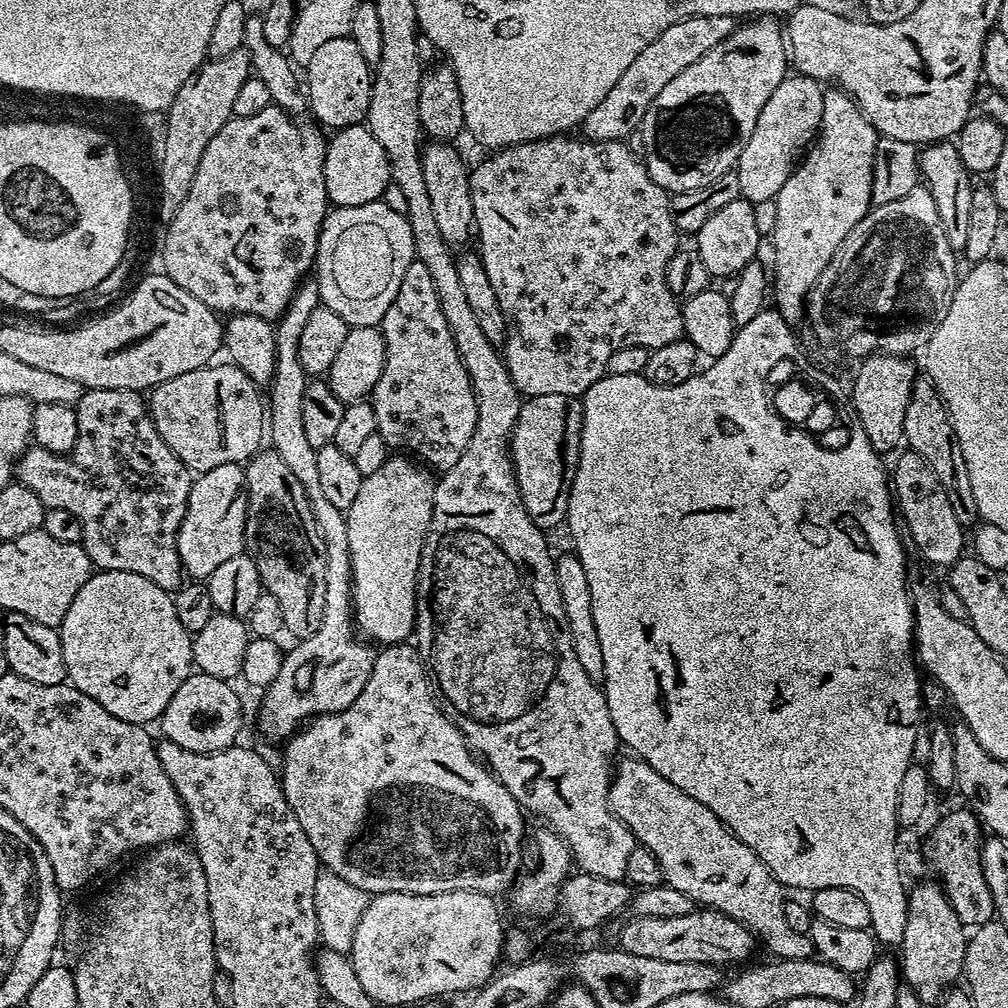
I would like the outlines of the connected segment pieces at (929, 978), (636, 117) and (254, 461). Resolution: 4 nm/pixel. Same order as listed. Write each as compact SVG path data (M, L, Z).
M939 883L920 884L908 892L906 934L898 946L898 967L903 983L912 987L922 1003L935 1005L961 979L968 937L966 925L958 918L954 906L950 906L948 895Z
M680 16L673 19L672 24L666 26L666 30L662 30L662 34L658 34L658 38L654 38L654 42L650 42L650 46L646 46L646 50L642 50L642 54L638 54L638 58L634 58L634 62L630 62L630 67L622 73L622 78L618 78L618 82L614 82L610 94L606 94L606 98L602 98L602 102L598 102L598 106L594 106L594 110L590 110L590 114L586 114L582 125L583 135L590 140L627 141L629 139L627 136L631 132L633 135L639 129L640 124L644 121L646 110L650 110L654 98L658 98L661 90L672 79L678 78L678 74L682 74L682 70L686 70L686 66L690 66L690 62L698 62L698 58L702 58L702 54L714 50L714 46L721 44L737 27L738 20L734 16Z
M274 450L257 452L247 461L244 477L248 486L248 521L244 539L258 566L260 583L263 591L272 592L282 605L284 632L296 636L292 638L297 641L305 640L322 626L322 610L326 610L326 546L322 546L322 534L318 534L308 495L302 482L298 482L297 476Z

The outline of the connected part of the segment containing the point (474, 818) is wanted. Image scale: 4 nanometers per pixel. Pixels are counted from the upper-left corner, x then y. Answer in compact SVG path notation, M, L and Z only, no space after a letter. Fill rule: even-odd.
M411 643L383 645L375 653L366 690L362 690L362 694L358 694L358 698L354 698L354 702L346 706L346 710L323 712L321 716L311 717L303 727L292 733L283 748L282 783L286 802L290 810L294 810L294 818L298 818L298 826L306 830L306 838L310 838L310 846L314 846L321 865L327 871L338 874L338 878L346 878L350 886L358 886L358 890L369 894L438 894L450 890L474 890L495 897L496 892L507 893L517 883L521 875L520 843L524 840L525 813L510 794L510 790L506 790L500 779L477 759L458 726L454 726L452 719L441 708L428 679L428 671L424 669L424 661Z

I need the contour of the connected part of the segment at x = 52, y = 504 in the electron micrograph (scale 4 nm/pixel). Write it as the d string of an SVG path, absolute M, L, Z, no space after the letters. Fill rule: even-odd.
M90 388L82 394L82 398L74 407L76 409L76 417L78 418L78 438L76 439L76 445L72 447L70 458L67 455L57 454L39 446L29 447L16 461L14 469L15 479L19 483L27 486L30 490L34 490L34 494L38 494L38 498L44 504L45 508L70 510L70 514L74 514L74 518L78 518L78 522L82 522L82 538L80 539L80 543L84 545L86 554L92 559L93 565L97 569L106 572L138 574L142 578L154 582L154 586L165 590L179 588L181 584L185 583L186 573L180 561L180 555L178 554L176 531L182 526L182 520L186 514L186 506L188 505L192 481L194 479L193 473L188 471L188 467L174 454L174 450L170 450L170 446L166 446L162 434L158 434L158 430L152 421L152 416L148 413L145 397L140 392Z

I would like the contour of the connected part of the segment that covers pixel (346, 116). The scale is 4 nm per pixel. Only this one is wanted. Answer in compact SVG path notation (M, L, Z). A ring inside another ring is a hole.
M351 36L330 38L330 42L318 46L318 50L314 50L314 58L310 58L306 66L306 72L307 107L311 114L316 115L314 120L317 125L339 130L361 123L367 117L374 72L366 58L362 58L358 42L354 42Z

